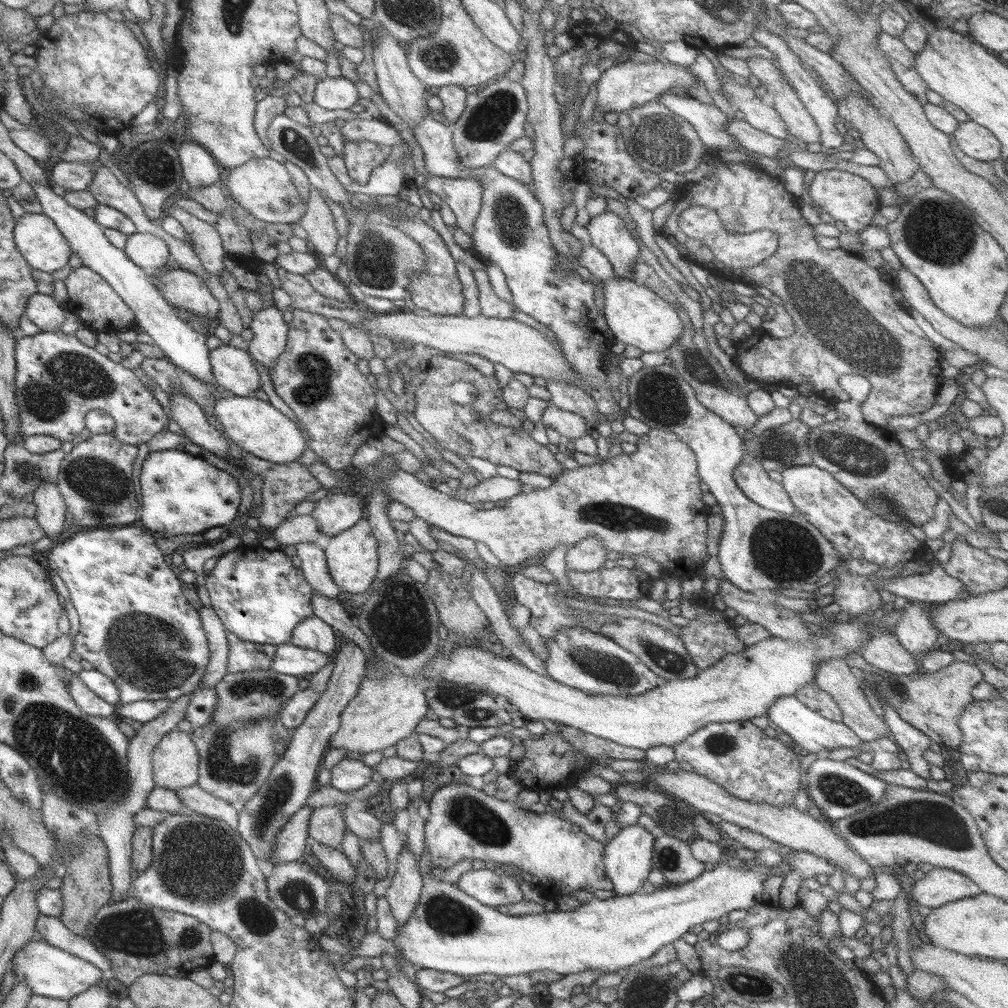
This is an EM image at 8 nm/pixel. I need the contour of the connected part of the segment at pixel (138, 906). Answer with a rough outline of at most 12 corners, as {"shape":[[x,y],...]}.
{"shape":[[127,897],[86,937],[129,986],[214,956],[211,928]]}

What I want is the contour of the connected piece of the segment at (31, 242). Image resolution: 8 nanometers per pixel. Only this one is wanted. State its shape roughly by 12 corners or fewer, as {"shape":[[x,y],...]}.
{"shape":[[44,214],[15,221],[14,244],[34,270],[68,264],[70,245]]}

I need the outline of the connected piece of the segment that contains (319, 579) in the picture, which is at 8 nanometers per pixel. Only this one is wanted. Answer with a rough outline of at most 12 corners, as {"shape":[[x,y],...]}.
{"shape":[[296,545],[301,572],[314,594],[336,600],[324,550]]}

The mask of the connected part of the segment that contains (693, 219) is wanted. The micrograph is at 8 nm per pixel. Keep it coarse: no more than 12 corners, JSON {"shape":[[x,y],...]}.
{"shape":[[690,207],[678,229],[728,269],[749,269],[778,248],[776,233],[730,233],[711,209]]}

